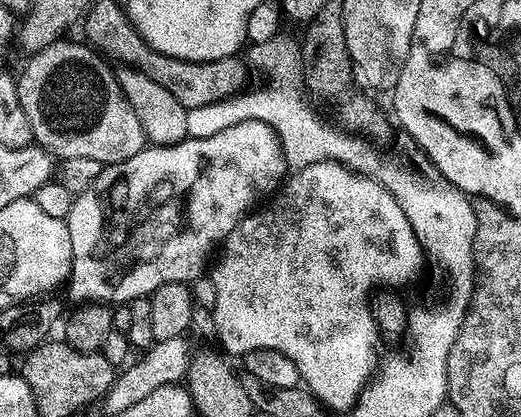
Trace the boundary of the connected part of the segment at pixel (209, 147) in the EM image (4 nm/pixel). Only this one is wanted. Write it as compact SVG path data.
M259 120L237 122L236 125L229 126L228 129L213 134L212 137L201 138L200 140L188 138L182 140L179 144L144 146L140 152L133 154L133 158L125 158L125 162L106 165L101 170L101 174L97 174L97 178L93 178L93 186L89 186L85 191L76 195L73 210L69 210L66 218L67 229L73 242L73 262L71 263L69 277L69 289L71 288L72 298L79 300L75 302L98 302L108 306L129 304L133 299L150 297L151 293L169 282L187 284L188 282L196 281L204 275L205 269L212 259L211 247L214 244L215 247L222 245L230 232L258 205L255 203L262 196L268 195L267 197L270 197L284 183L288 172L289 167L283 155L283 147L279 143L278 134L270 125Z

